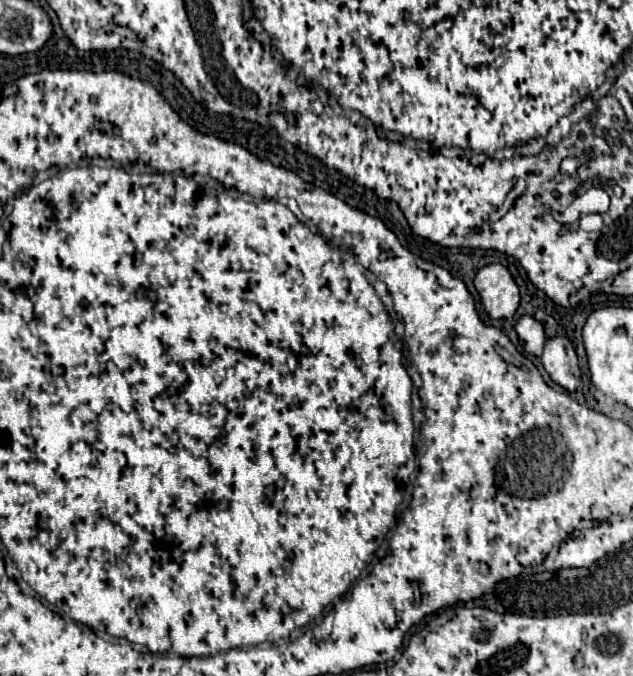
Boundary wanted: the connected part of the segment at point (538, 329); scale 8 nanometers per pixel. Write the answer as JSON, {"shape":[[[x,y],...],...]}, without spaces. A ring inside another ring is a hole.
{"shape":[[[523,315],[523,317],[517,321],[515,331],[517,331],[517,337],[519,337],[521,347],[523,347],[529,355],[539,357],[541,351],[543,351],[543,345],[545,345],[543,325],[541,325],[539,321],[535,321],[533,317]]]}

